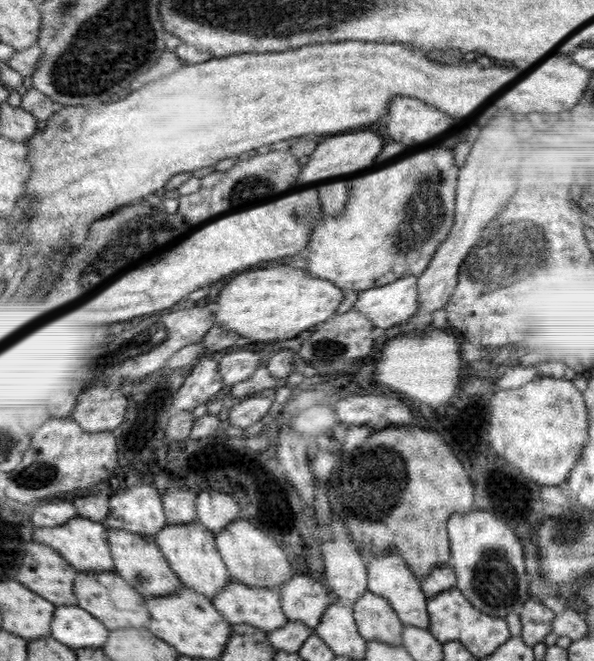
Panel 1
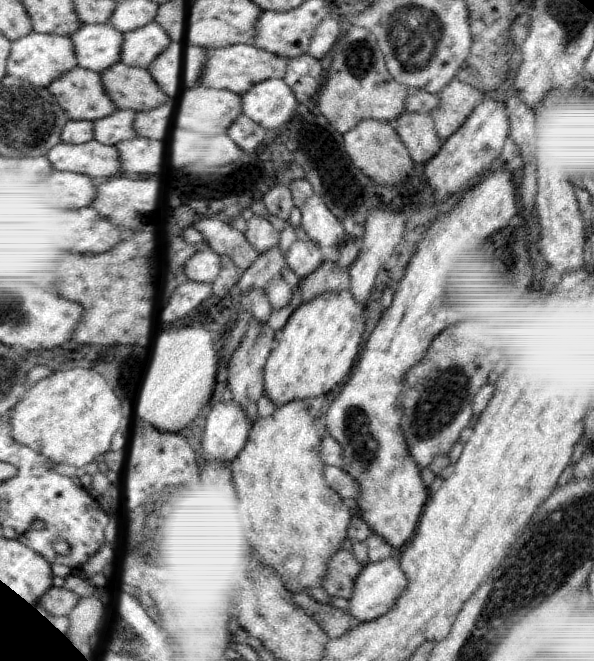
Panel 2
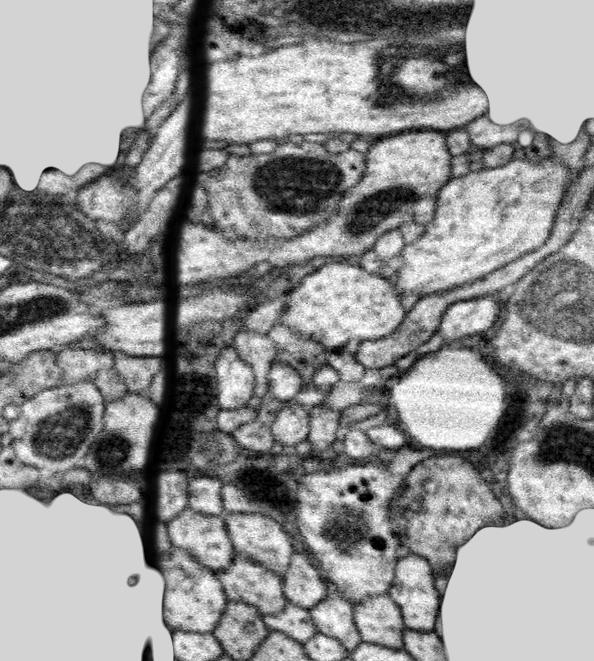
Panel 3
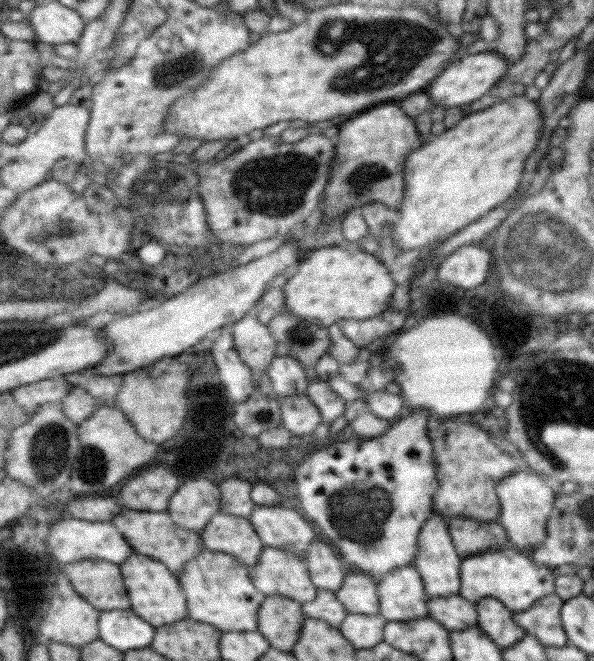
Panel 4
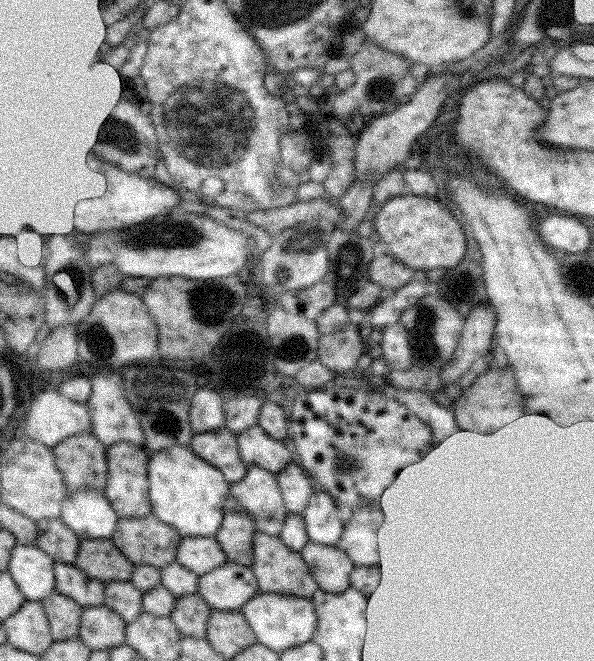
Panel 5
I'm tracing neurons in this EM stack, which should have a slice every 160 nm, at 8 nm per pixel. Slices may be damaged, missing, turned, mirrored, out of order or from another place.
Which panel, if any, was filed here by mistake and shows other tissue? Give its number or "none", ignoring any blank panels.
none

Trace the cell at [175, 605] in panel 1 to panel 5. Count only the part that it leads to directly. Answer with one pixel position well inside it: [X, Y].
[187, 493]

